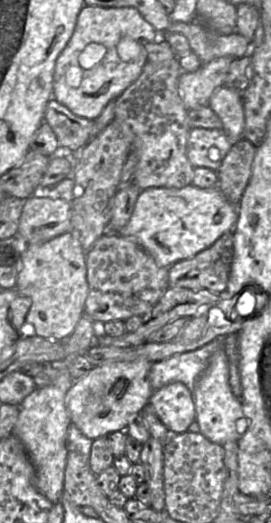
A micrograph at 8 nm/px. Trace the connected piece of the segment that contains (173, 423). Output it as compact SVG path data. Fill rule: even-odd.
M174 382L154 391L149 404L170 431L170 436L188 432L189 426L196 420L194 393L182 382Z

